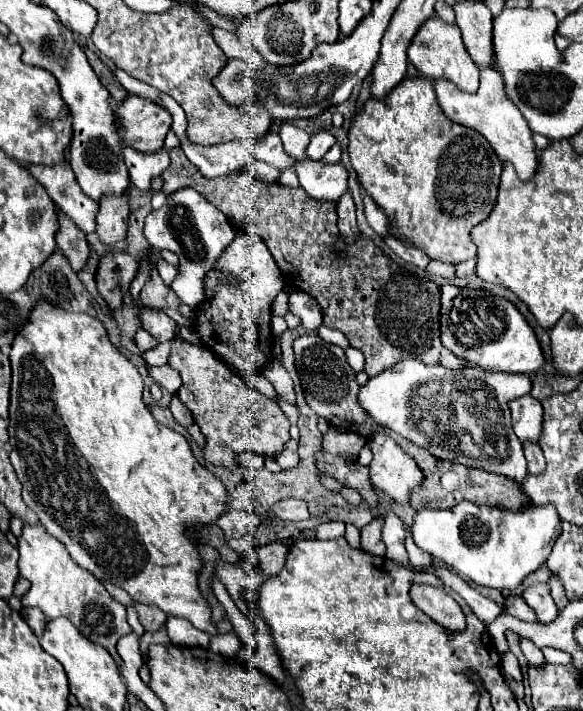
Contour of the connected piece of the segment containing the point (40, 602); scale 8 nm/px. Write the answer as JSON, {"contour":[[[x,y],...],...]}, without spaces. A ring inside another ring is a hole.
{"contour":[[[25,524],[17,550],[19,550],[19,574],[31,582],[31,588],[21,598],[23,606],[39,608],[49,620],[61,616],[69,618],[85,638],[103,646],[115,658],[117,666],[123,668],[123,660],[117,652],[117,642],[119,638],[131,634],[125,606],[119,604],[115,598],[111,598],[111,594],[97,578],[93,578],[93,574],[77,566],[77,562],[73,562],[65,546],[57,538],[47,534],[43,526]]]}

